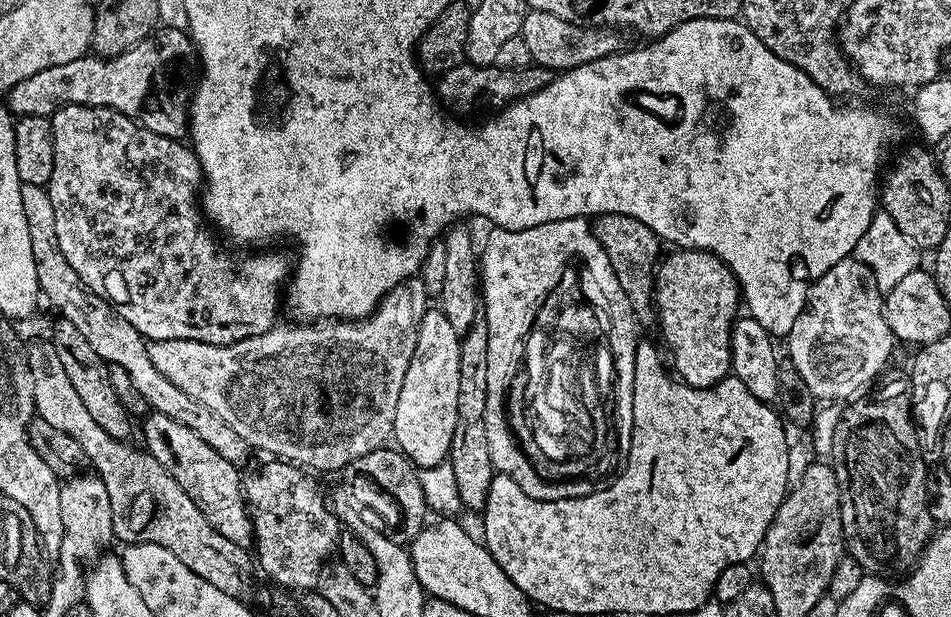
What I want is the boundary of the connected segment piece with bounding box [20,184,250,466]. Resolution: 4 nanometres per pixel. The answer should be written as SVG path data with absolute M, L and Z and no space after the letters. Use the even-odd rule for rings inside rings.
M21 184L20 189L22 214L26 214L26 230L30 230L30 250L34 250L34 270L38 270L43 299L49 300L61 317L69 319L78 328L79 333L94 346L94 350L108 365L122 366L122 370L130 374L130 382L134 382L134 386L142 393L142 398L146 398L152 412L161 412L166 414L166 418L174 418L174 422L182 422L182 426L194 430L194 434L198 434L198 438L202 438L206 446L218 450L218 454L222 454L226 462L244 466L250 449L246 442L242 442L242 437L234 434L234 430L230 430L230 426L226 426L226 422L222 422L222 418L218 418L214 410L206 410L206 406L190 398L190 394L178 390L174 382L162 378L154 362L150 362L149 341L140 336L138 330L134 330L134 326L126 322L126 318L119 316L108 301L94 295L84 285L82 278L78 278L78 274L74 274L74 266L66 262L66 257L58 246L58 234L54 230L54 205L48 197L47 187Z

